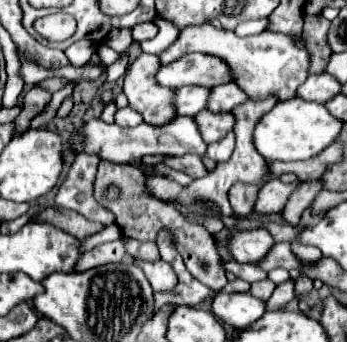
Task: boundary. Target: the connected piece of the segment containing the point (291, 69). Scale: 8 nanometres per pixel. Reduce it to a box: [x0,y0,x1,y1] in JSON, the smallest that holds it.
[158,25,308,99]

